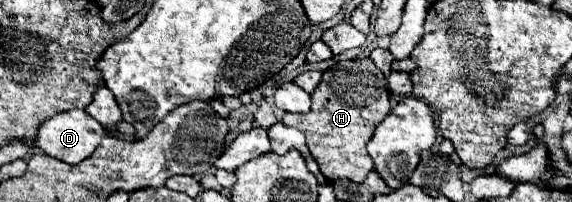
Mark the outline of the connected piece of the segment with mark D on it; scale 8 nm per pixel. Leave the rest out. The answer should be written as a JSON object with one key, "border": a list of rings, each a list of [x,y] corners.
{"border":[[[70,109],[68,113],[58,113],[56,117],[50,117],[44,125],[40,125],[38,135],[36,135],[36,147],[42,149],[50,157],[76,165],[94,153],[102,137],[104,137],[102,125],[96,119],[92,119],[86,113],[86,109]]]}

